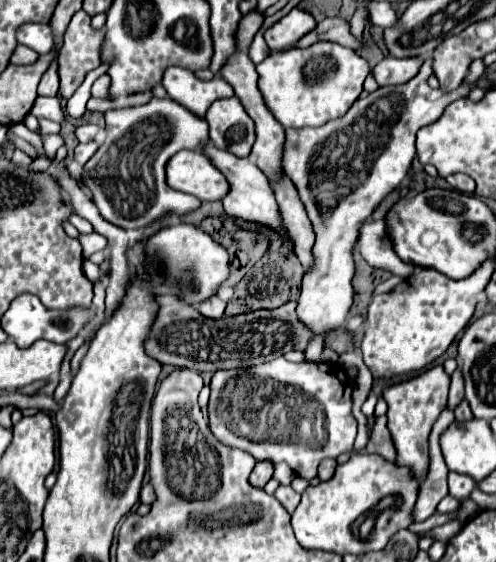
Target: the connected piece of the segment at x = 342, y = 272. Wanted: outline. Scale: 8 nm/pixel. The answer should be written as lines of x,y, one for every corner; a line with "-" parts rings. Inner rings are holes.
428,70
418,72
412,80
400,86
382,86
376,92
360,98
352,104
352,108
340,116
338,120
330,120
320,128
288,128
286,144
284,144
284,172
294,182
300,200
308,212
308,218
314,226
316,242
314,242
314,266
304,274
302,294
298,298
296,314
298,320
312,332
310,344
306,346
306,356
310,362
322,360
322,348
326,336
344,326
348,310
352,306
352,276
354,276
354,260
352,250
358,240
358,230
362,222
372,214
378,202
390,194
412,168
412,160
416,156
414,136
416,132
438,120
444,112
444,102
434,102
436,92
426,84

